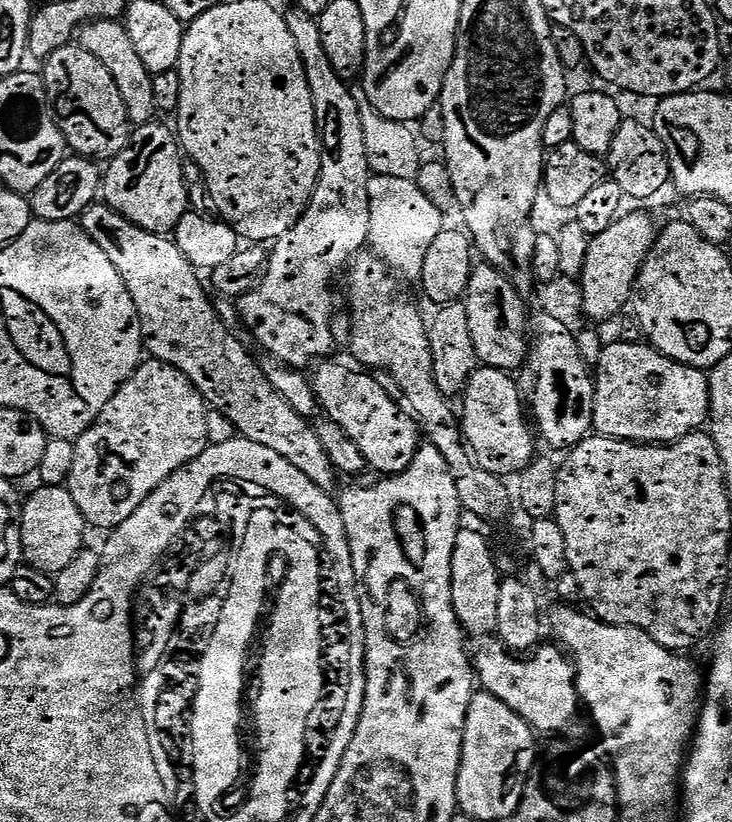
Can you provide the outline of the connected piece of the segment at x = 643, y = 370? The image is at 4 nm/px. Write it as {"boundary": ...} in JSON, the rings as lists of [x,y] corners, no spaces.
{"boundary":[[[605,343],[600,361],[594,365],[595,394],[592,427],[599,435],[615,440],[629,440],[635,444],[672,444],[692,432],[701,431],[709,423],[710,390],[708,376],[699,368],[679,364],[663,356],[647,343]]]}

